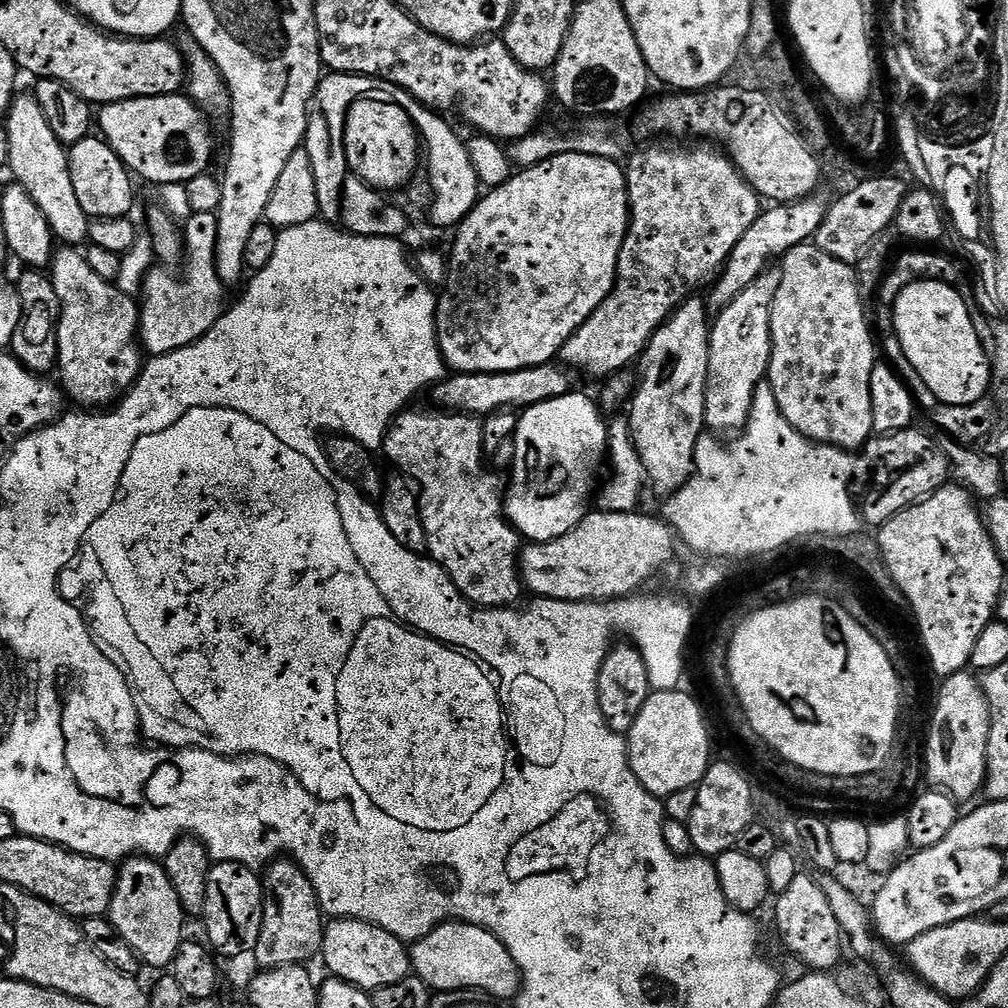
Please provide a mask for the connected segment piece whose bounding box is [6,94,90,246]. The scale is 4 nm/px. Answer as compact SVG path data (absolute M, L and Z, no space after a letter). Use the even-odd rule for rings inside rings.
M17 95L12 101L6 117L6 131L10 142L10 154L6 165L12 171L11 179L34 198L38 210L46 214L46 222L50 222L53 237L64 246L80 246L88 240L90 218L74 195L74 182L70 182L70 166L68 165L68 148L50 130L46 116L42 114L42 106L38 106L35 95Z

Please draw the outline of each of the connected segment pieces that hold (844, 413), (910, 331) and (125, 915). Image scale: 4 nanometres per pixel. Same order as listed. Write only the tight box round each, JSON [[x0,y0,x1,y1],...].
[[766,242,878,454],[894,280,993,406],[108,854,186,969]]

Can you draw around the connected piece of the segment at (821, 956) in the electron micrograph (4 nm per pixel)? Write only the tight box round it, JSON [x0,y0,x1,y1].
[775,876,842,973]

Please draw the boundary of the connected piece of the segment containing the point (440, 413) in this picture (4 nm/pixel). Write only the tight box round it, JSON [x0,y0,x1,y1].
[382,410,522,608]

